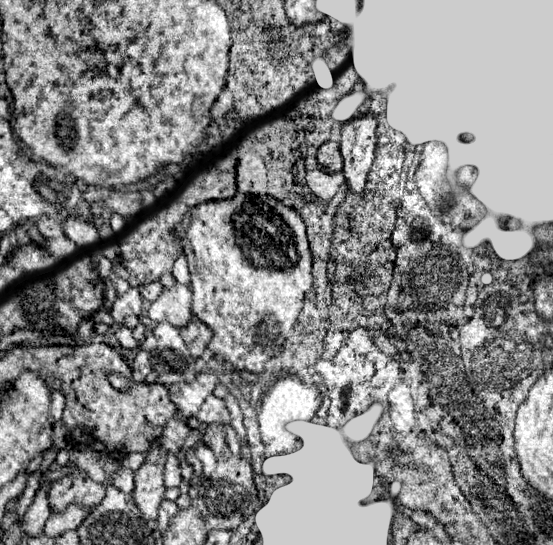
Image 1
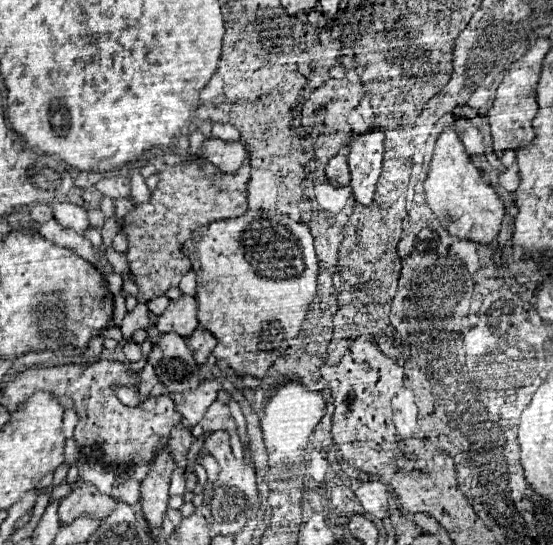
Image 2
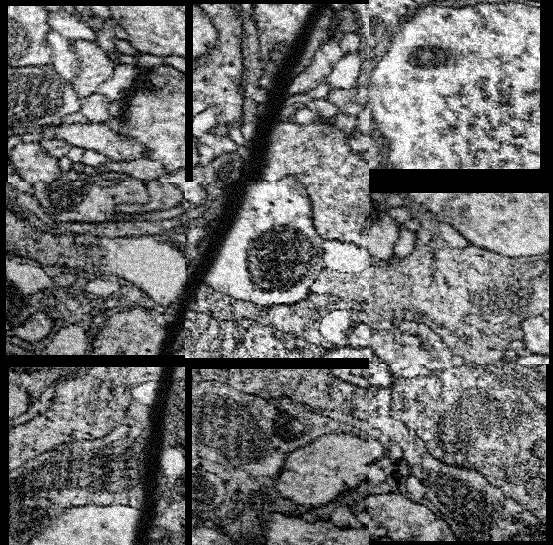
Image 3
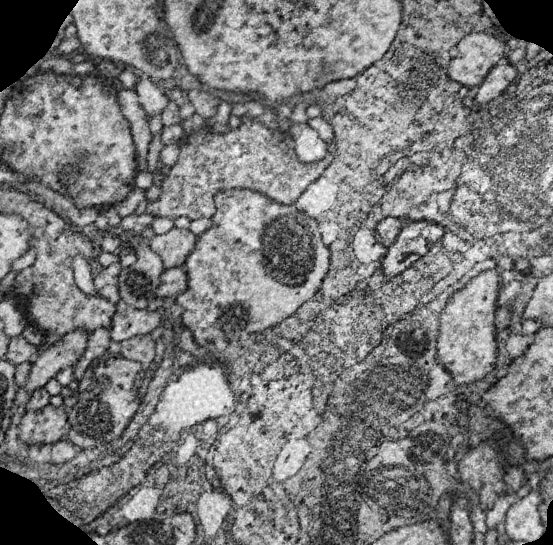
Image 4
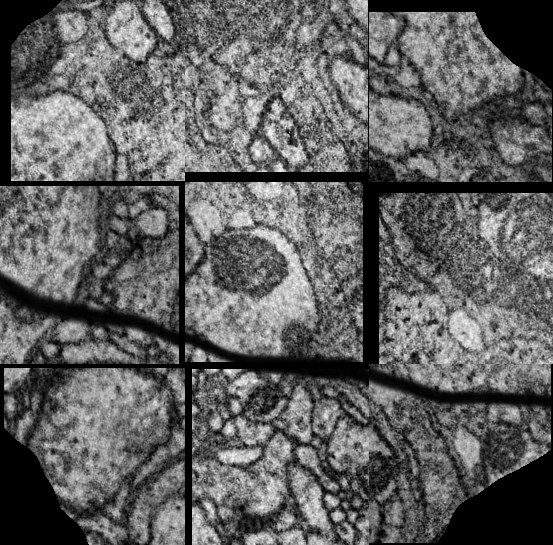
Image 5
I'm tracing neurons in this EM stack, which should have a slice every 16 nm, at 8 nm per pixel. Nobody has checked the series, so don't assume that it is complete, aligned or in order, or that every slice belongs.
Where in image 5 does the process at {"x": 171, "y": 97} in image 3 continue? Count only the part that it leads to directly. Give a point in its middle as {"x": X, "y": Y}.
{"x": 253, "y": 495}

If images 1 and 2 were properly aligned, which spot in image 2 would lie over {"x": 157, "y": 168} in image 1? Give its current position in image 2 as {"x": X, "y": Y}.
{"x": 147, "y": 151}

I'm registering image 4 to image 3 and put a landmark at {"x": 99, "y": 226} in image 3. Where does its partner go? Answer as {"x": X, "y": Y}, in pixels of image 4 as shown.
{"x": 139, "y": 414}

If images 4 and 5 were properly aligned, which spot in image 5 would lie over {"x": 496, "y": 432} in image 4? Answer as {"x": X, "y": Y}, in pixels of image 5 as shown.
{"x": 485, "y": 119}

